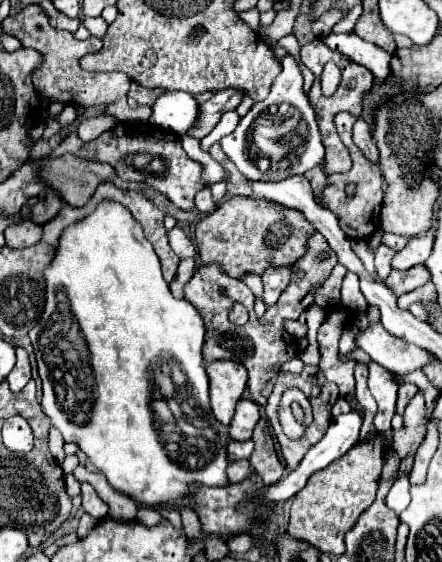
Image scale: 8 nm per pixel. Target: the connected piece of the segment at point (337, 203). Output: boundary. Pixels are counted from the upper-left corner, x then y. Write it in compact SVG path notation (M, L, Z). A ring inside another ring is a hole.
M339 113L339 115L335 117L337 133L339 133L341 141L349 147L349 153L351 153L351 159L353 159L353 167L351 167L349 173L329 175L329 177L327 177L327 183L329 183L329 185L327 185L327 189L323 191L323 199L321 199L323 205L329 207L329 209L335 213L335 217L339 219L339 227L345 231L345 235L347 235L349 239L353 239L353 241L357 241L357 239L367 239L367 237L371 237L371 235L377 231L377 227L371 225L371 233L365 233L365 227L373 221L375 209L379 211L379 209L381 209L381 203L383 203L383 189L381 189L383 175L381 175L381 169L379 169L377 163L365 159L365 155L361 155L361 149L359 149L359 147L353 143L353 139L351 139L351 129L353 129L353 123L355 123L355 121L357 121L357 119L355 119L351 113ZM349 183L355 185L355 193L353 193L351 197L345 195L345 187L347 187Z

